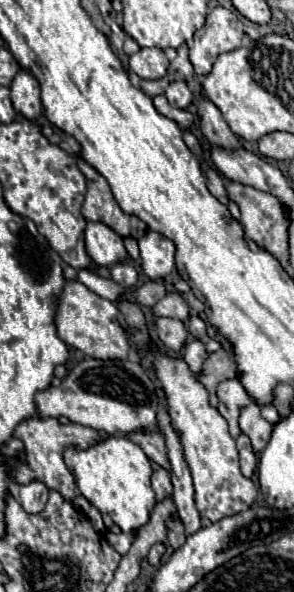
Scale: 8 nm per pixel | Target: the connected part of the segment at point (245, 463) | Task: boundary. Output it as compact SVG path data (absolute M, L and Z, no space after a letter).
M240 434L236 438L236 448L238 448L238 454L240 454L240 470L246 478L252 478L254 474L254 468L256 468L256 462L258 462L258 456L252 452L252 446L250 446L250 440Z

